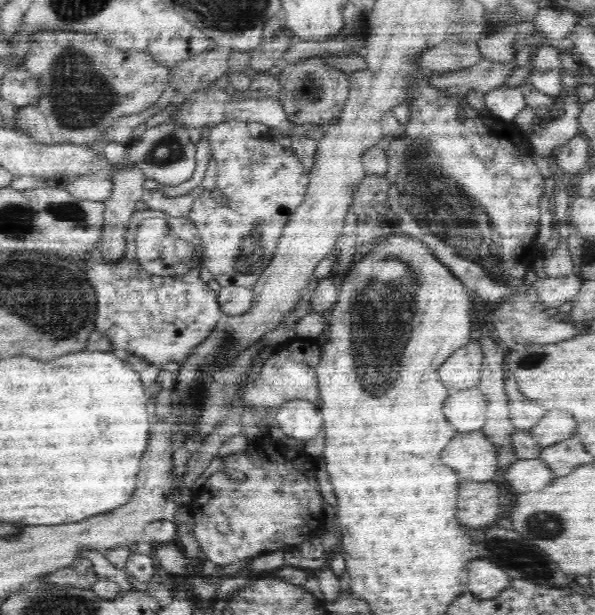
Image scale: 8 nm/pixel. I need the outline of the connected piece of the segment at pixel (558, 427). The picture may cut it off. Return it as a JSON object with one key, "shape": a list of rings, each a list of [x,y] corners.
{"shape":[[[554,409],[541,417],[540,421],[534,427],[530,427],[528,432],[532,432],[535,442],[545,448],[573,437],[576,427],[578,423],[570,413]]]}

